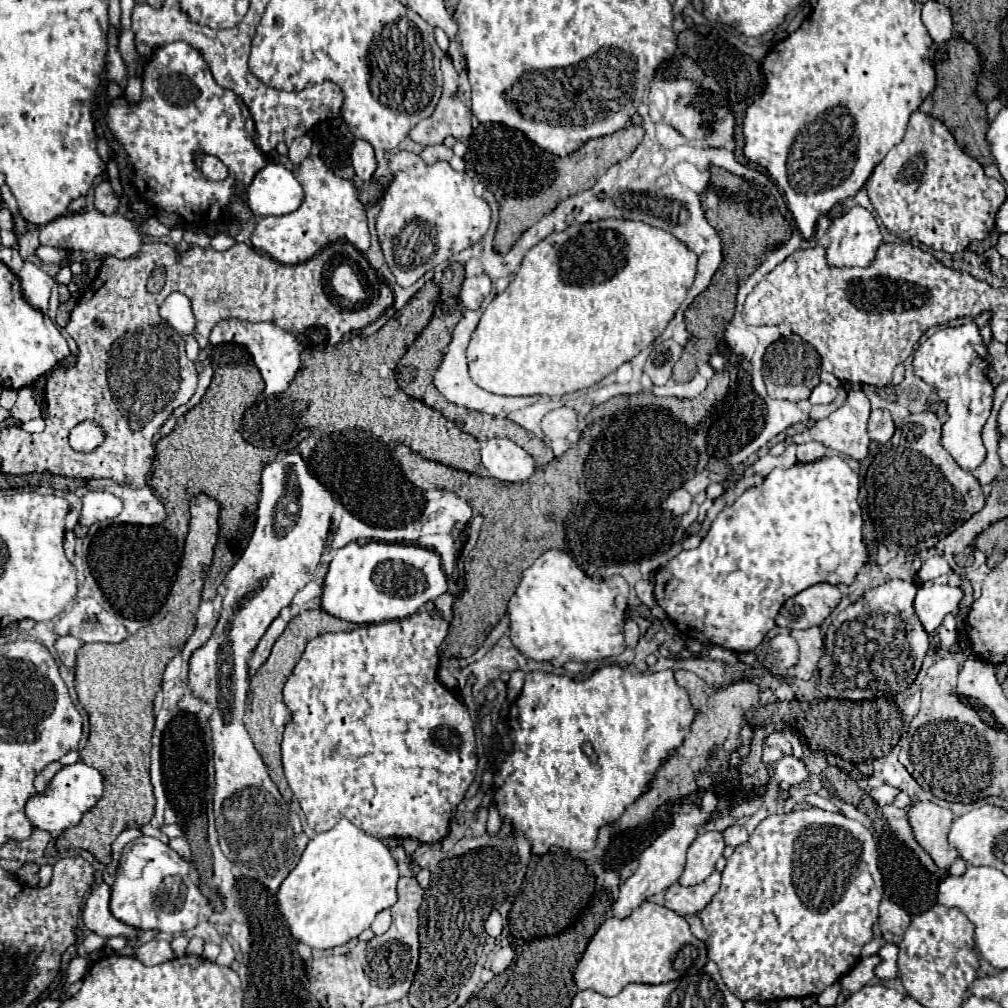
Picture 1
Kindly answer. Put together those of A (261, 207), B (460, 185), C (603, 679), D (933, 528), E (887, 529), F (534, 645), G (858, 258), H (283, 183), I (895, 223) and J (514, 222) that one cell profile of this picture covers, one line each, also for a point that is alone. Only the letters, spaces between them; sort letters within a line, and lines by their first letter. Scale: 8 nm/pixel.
A H
B
C
D E
F
G
I
J

